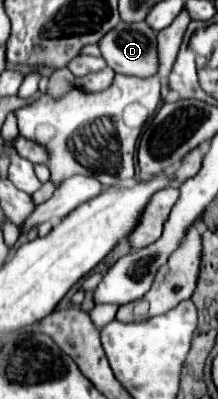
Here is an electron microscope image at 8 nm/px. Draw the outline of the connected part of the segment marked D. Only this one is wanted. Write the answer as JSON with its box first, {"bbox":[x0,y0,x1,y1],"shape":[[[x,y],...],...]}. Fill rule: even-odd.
{"bbox":[100,23,158,77],"shape":[[[118,23],[100,43],[108,67],[122,75],[152,77],[158,73],[156,31],[148,23]]]}

